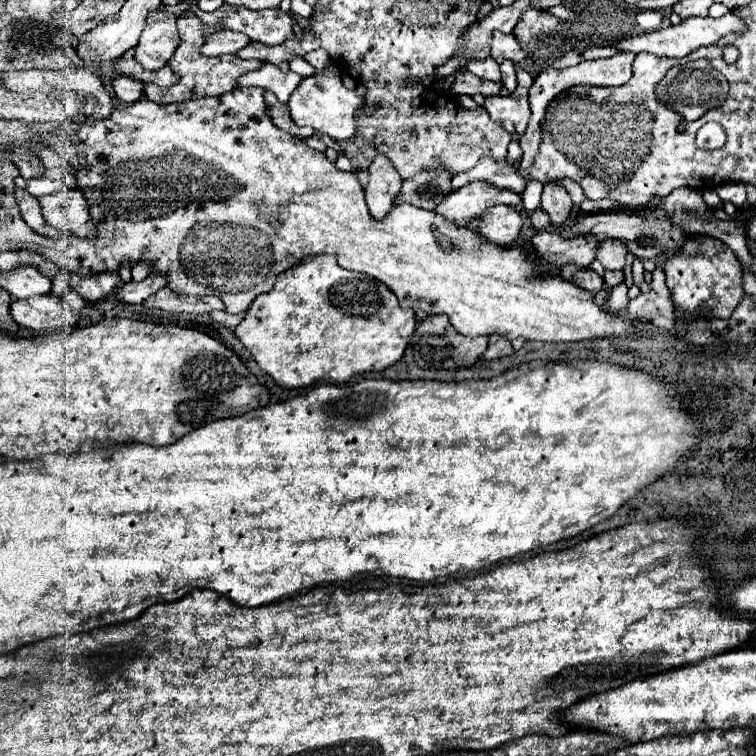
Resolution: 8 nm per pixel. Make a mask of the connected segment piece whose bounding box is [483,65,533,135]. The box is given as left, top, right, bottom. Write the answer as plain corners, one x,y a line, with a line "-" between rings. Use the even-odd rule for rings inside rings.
515,67
517,74
517,89
511,95
495,95
485,99
485,109
495,121
513,121
517,133
525,133
531,111
527,103
527,91
533,84
533,77
524,69

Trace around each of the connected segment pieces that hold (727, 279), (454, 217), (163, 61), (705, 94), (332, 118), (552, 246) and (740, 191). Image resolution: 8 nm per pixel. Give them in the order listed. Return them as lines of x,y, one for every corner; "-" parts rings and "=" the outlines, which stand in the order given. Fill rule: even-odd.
707,235
687,241
683,251
665,263
665,277
675,303
675,313
683,317
713,315
717,319
729,319
733,309
745,297
741,287
743,269
737,255
723,241
=
469,183
447,195
435,211
443,215
447,221
463,225
463,221
479,219
491,205
504,204
516,207
519,201
521,197
517,193
497,189
489,183
=
155,9
155,13
147,15
147,25
141,33
139,45
135,49
135,59
149,71
157,71
167,65
179,47
177,33
177,17
173,13
163,13
=
701,59
669,69
665,79
661,81
661,87
657,89
657,99
661,99
661,103
667,103
675,113
679,113
683,117
683,125
687,125
695,121
699,115
703,115
705,111
721,105
721,101
725,101
727,97
727,91
729,91
729,83
725,81
725,77
719,71
715,71
709,65
709,61
=
325,73
325,75
305,77
291,95
287,107
291,109
295,125
309,125
315,131
325,133
339,143
339,141
349,141
355,135
357,113
365,109
365,99
355,89
347,89
341,83
339,73
=
539,231
531,239
531,245
541,263
549,263
561,269
567,263
573,263
577,267
587,267
595,259
597,247
601,243
595,241
595,237
565,239
551,231
=
743,181
721,183
715,191
721,197
721,201
731,201
735,207
743,207
743,203
747,201
747,191
745,191
745,183

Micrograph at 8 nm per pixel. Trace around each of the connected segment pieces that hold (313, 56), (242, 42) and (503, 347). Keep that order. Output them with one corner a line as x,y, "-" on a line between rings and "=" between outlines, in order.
315,49
305,53
305,61
311,63
315,69
325,69
329,63
329,53
325,49
=
217,31
213,35
207,35
207,41
203,45
203,55
225,55
225,53
237,53
243,47
247,47
251,39
243,33
235,31
=
491,335
489,337
489,347
483,353
483,359
485,361
495,361
495,359
501,359
501,357
509,357
511,353
513,353
513,347
511,347
509,339
503,339
499,335

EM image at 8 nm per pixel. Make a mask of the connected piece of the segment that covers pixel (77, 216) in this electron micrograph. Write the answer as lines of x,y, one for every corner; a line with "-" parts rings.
61,189
59,193
39,197
39,203
49,225
61,231
67,227
77,237
95,237
97,229
89,215
89,203
79,189

